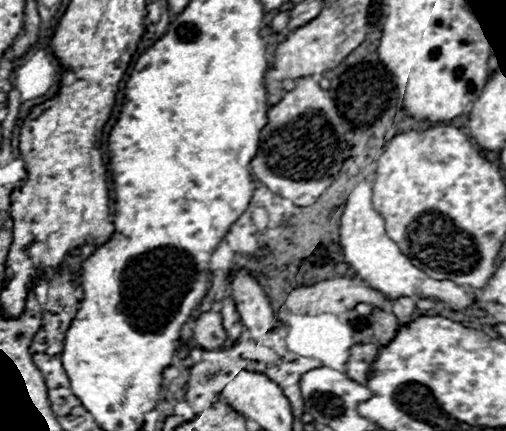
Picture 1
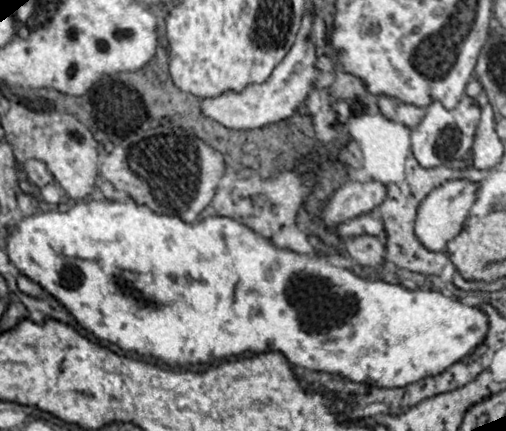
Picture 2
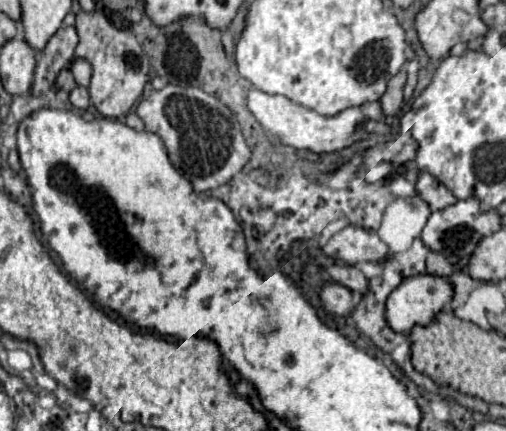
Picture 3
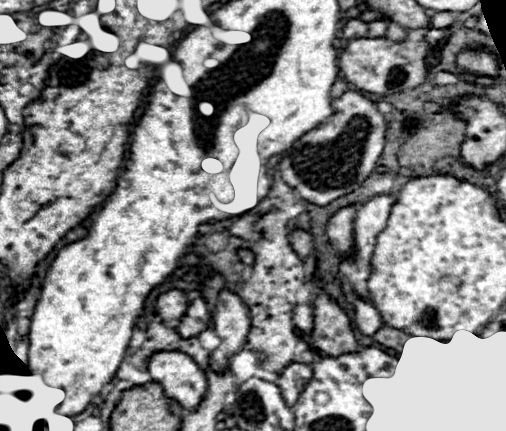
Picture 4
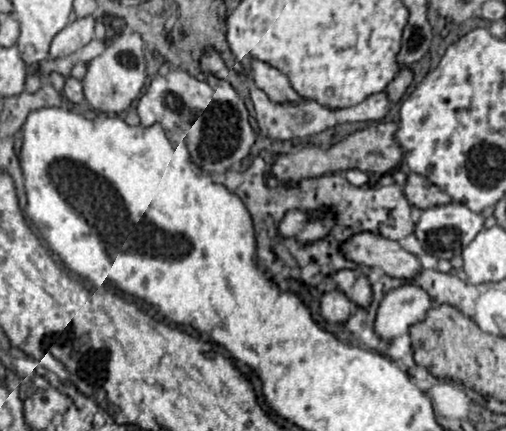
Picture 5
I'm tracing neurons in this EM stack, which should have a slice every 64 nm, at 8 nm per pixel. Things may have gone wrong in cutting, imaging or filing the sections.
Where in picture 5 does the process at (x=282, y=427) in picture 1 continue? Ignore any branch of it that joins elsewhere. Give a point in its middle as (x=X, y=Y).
(x=407, y=305)

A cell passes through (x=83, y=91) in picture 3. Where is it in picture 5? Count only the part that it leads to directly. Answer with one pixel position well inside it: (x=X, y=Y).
(x=73, y=90)

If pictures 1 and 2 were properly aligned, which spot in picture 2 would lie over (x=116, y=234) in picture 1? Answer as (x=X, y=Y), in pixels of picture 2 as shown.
(x=272, y=348)

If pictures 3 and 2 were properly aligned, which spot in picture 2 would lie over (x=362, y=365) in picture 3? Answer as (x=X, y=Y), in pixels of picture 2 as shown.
(x=419, y=297)

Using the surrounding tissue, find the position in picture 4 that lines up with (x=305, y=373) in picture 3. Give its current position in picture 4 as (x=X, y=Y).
(x=97, y=284)

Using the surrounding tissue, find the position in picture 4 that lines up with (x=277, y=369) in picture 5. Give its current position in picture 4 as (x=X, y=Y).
(x=99, y=257)

